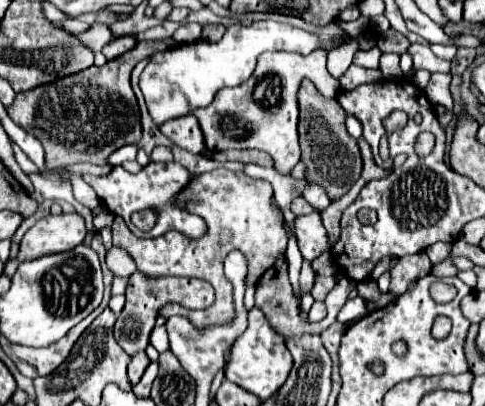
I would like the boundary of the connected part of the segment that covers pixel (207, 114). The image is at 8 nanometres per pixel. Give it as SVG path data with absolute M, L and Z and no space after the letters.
M266 51L258 57L254 75L230 89L218 91L208 107L196 109L194 115L200 121L206 147L210 151L224 149L260 149L272 155L276 171L288 175L290 169L300 161L298 145L298 87L302 79L310 79L318 91L326 97L336 97L340 81L334 79L326 69L326 51L314 51L310 55L298 55L288 51Z

